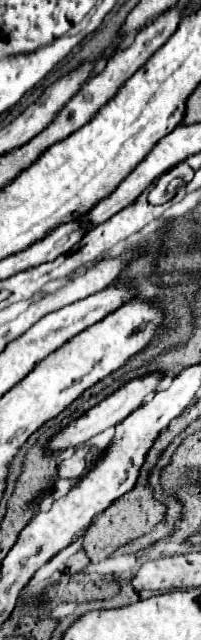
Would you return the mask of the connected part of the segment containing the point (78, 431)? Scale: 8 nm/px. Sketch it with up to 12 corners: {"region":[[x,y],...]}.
{"region":[[135,378],[49,440],[49,452],[81,448],[157,390]]}

